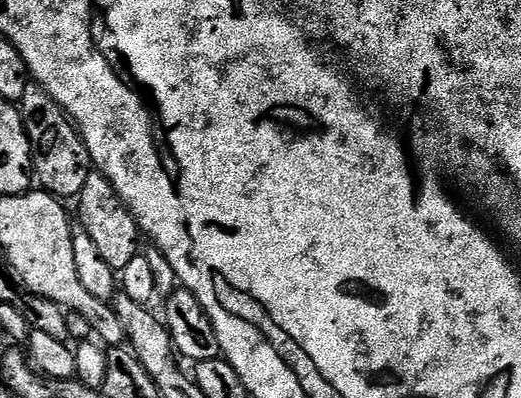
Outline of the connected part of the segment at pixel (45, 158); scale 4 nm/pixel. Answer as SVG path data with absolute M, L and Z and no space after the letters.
M27 84L24 95L16 104L24 123L24 131L30 140L30 154L34 160L32 177L37 188L59 199L77 198L84 183L88 183L88 175L92 171L88 147L78 134L77 125L67 117L52 95L45 93L36 84Z

